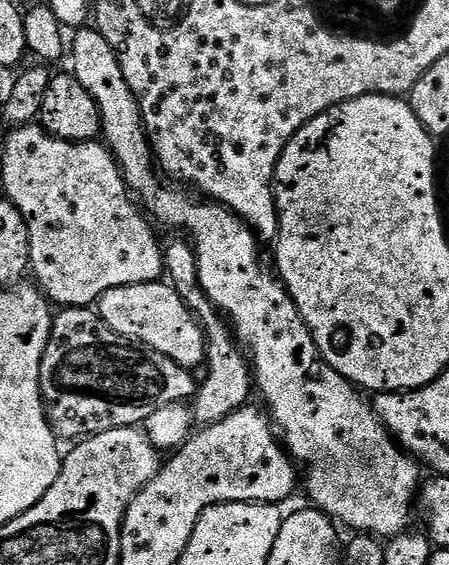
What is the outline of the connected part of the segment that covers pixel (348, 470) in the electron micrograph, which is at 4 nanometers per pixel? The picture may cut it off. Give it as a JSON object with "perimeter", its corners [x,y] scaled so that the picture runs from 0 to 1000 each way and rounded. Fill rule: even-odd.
{"perimeter":[[[176,50],[160,73],[160,131],[203,165],[216,181],[227,207],[227,242],[241,264],[267,292],[272,312],[287,336],[316,349],[318,368],[365,398],[396,409],[414,409],[428,425],[434,451],[441,457],[441,503],[470,538],[508,566],[523,595],[535,602],[555,641],[561,644],[561,671],[570,692],[584,697],[581,712],[597,729],[608,754],[624,765],[630,789],[646,800],[648,811],[677,827],[677,862],[717,903],[751,924],[759,922],[788,935],[791,942],[829,945],[851,954],[871,954],[900,943],[915,929],[918,890],[927,887],[940,851],[933,814],[902,800],[875,772],[842,742],[831,722],[802,706],[800,690],[748,655],[710,648],[708,614],[693,586],[677,570],[664,542],[637,515],[626,492],[592,481],[584,458],[575,453],[579,425],[557,402],[530,381],[488,359],[441,349],[428,352],[403,329],[372,331],[350,306],[341,267],[325,244],[316,221],[316,204],[301,168],[276,142],[263,97],[241,73],[232,71],[216,50]]]}

